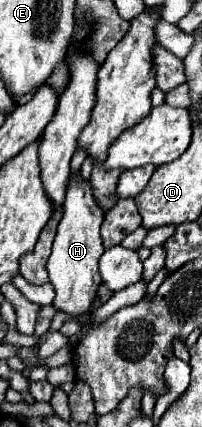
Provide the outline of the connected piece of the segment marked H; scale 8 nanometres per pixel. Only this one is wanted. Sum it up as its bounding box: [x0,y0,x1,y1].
[47,174,103,336]

